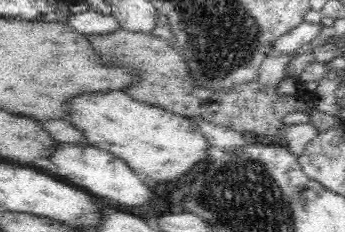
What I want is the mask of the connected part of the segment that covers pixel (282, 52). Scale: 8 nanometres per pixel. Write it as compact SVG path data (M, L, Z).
M302 22L298 27L281 35L272 43L269 53L270 56L290 56L301 50L308 49L320 41L322 25Z

